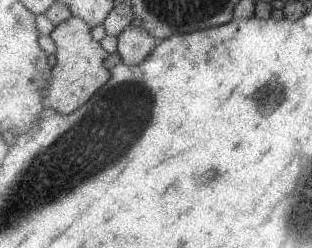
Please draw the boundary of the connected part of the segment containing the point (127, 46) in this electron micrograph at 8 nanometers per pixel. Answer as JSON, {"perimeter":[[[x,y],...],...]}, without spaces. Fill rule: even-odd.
{"perimeter":[[[132,25],[119,35],[119,52],[128,65],[144,63],[154,50],[159,46],[158,39],[148,28]]]}

